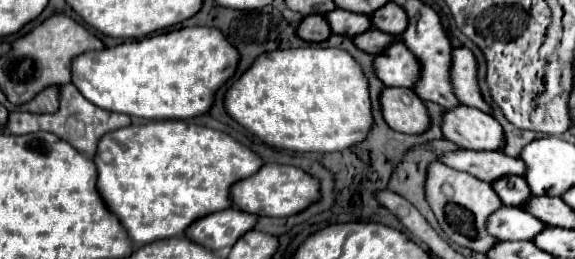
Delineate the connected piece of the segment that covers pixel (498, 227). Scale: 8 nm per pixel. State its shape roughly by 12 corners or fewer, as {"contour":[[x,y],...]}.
{"contour":[[515,207],[487,219],[497,239],[531,241],[545,223]]}

